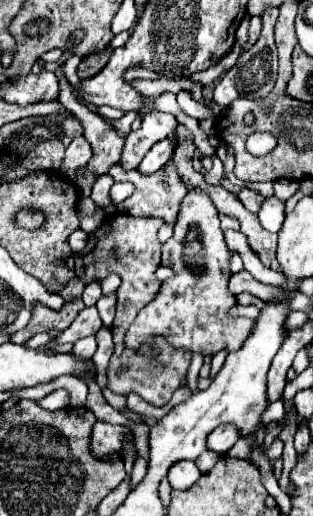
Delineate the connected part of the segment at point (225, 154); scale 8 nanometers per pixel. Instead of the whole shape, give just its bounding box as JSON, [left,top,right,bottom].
[216,144,248,187]

